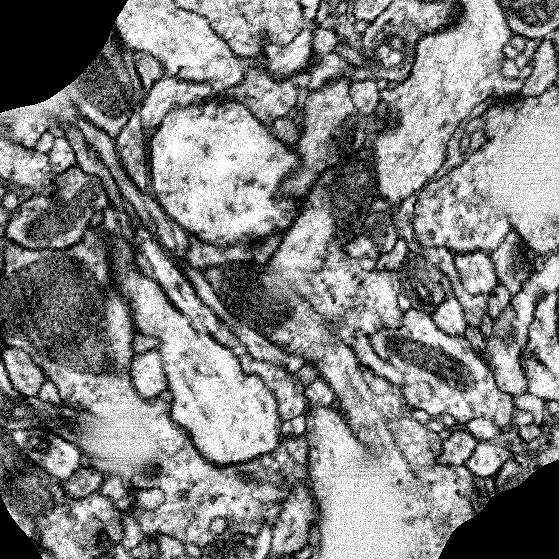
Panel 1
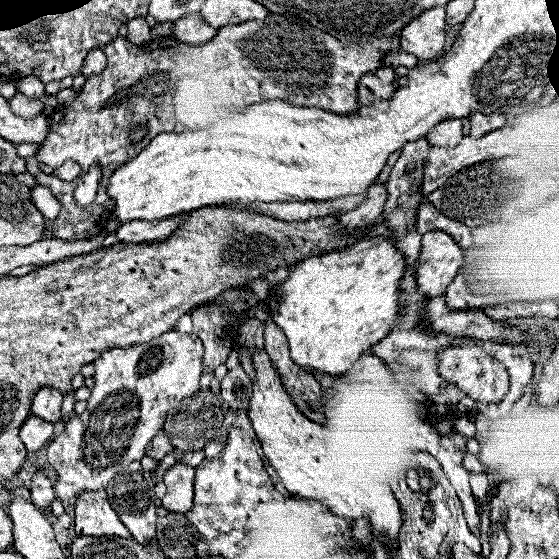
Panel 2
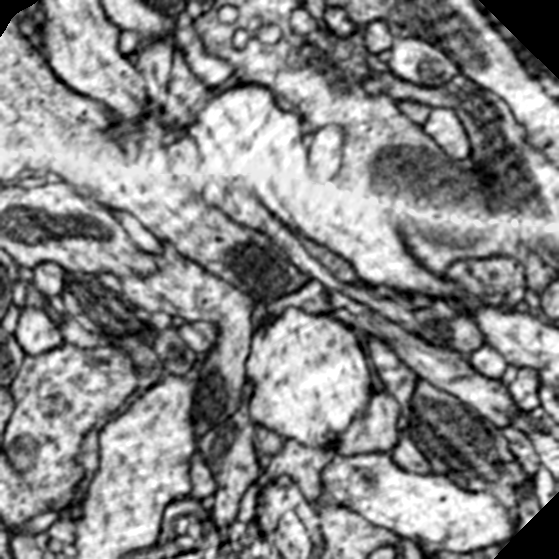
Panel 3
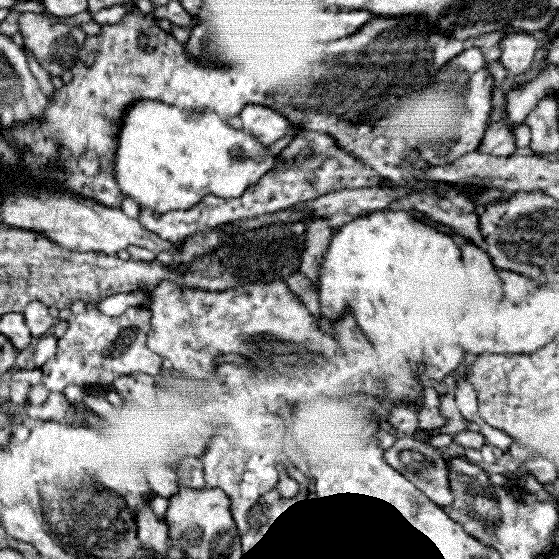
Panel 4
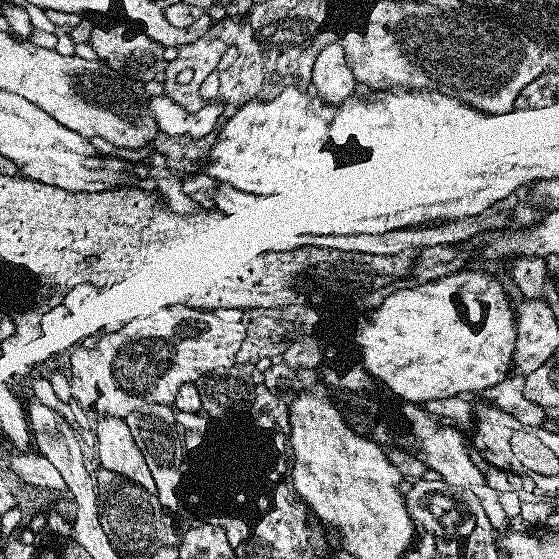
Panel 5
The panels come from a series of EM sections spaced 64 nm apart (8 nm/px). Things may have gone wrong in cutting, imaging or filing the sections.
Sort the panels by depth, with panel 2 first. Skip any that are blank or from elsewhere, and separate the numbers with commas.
2, 5, 3, 1, 4

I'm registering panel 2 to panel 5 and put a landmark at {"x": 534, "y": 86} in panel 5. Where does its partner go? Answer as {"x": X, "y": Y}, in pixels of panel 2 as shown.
{"x": 365, "y": 81}

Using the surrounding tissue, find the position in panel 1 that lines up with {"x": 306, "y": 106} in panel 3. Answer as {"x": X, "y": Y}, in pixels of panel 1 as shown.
{"x": 163, "y": 425}

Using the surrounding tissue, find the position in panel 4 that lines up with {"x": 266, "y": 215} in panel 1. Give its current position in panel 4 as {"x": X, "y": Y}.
{"x": 336, "y": 309}

